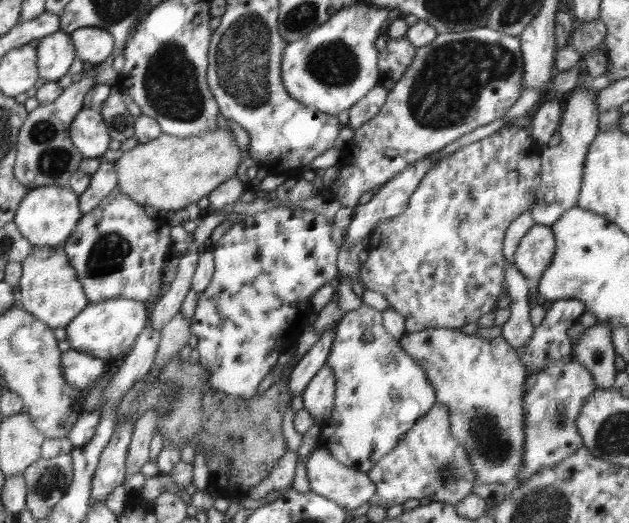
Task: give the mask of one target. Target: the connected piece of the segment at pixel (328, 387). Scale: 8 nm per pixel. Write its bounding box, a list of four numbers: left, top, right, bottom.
[302,366,336,424]

